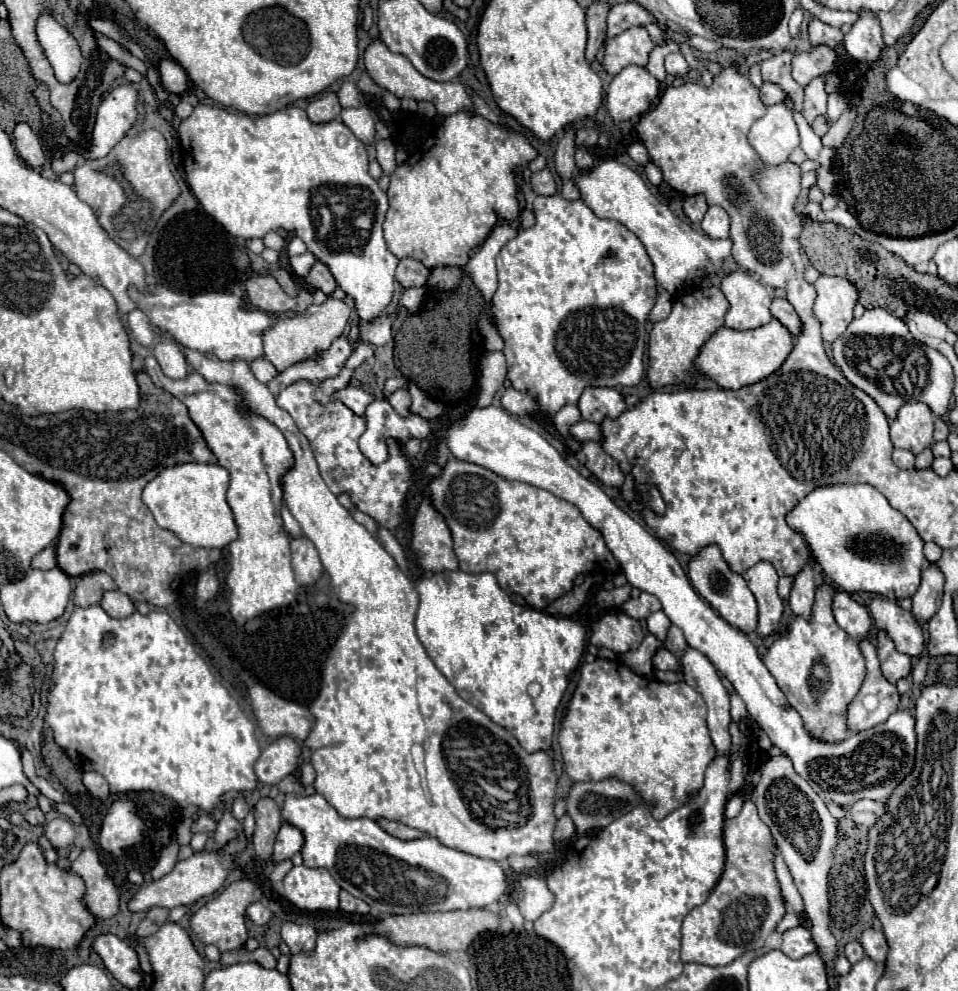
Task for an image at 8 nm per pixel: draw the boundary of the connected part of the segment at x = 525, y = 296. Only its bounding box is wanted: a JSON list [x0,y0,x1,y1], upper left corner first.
[492,196,656,416]

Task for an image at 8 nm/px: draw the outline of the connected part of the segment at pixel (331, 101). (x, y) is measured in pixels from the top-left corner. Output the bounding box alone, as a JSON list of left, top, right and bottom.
[306,92,340,122]

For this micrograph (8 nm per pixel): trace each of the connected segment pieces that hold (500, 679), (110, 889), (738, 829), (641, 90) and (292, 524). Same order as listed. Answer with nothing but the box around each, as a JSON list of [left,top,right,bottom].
[[412,570,586,754],[72,850,122,918],[680,798,786,966],[606,66,660,122],[282,506,302,536]]

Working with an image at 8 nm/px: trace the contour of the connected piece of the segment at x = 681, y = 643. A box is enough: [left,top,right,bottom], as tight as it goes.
[666,626,688,660]

